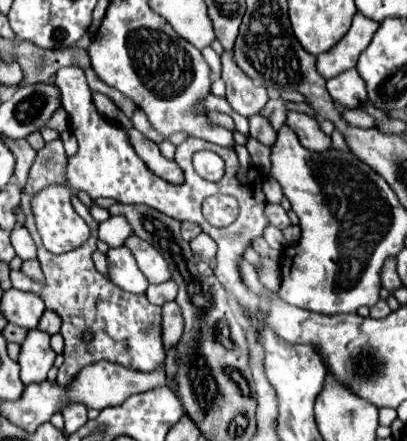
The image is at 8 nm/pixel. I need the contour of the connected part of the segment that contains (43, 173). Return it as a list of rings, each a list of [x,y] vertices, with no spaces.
[[[54,139],[54,141],[46,143],[46,145],[38,151],[36,161],[34,161],[34,165],[32,165],[32,169],[30,169],[28,183],[26,183],[26,187],[24,187],[26,191],[22,193],[22,201],[20,201],[22,211],[24,211],[24,215],[26,215],[28,219],[34,219],[34,215],[32,215],[32,211],[30,211],[30,201],[32,201],[32,197],[34,197],[34,189],[38,191],[38,189],[42,189],[42,187],[46,187],[46,185],[50,185],[50,183],[60,181],[60,175],[62,175],[60,157],[66,157],[64,145],[62,145],[60,139]]]

